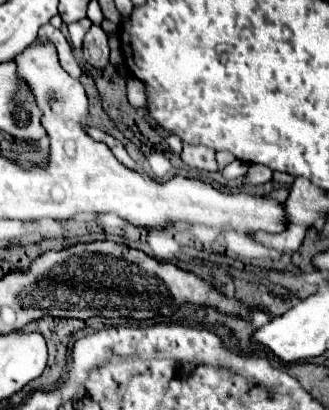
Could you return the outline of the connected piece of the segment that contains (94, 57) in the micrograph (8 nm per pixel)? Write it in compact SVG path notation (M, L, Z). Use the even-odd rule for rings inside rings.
M93 24L89 28L89 32L83 38L83 56L87 60L87 64L103 68L109 64L109 46L107 46L107 38L101 26Z

